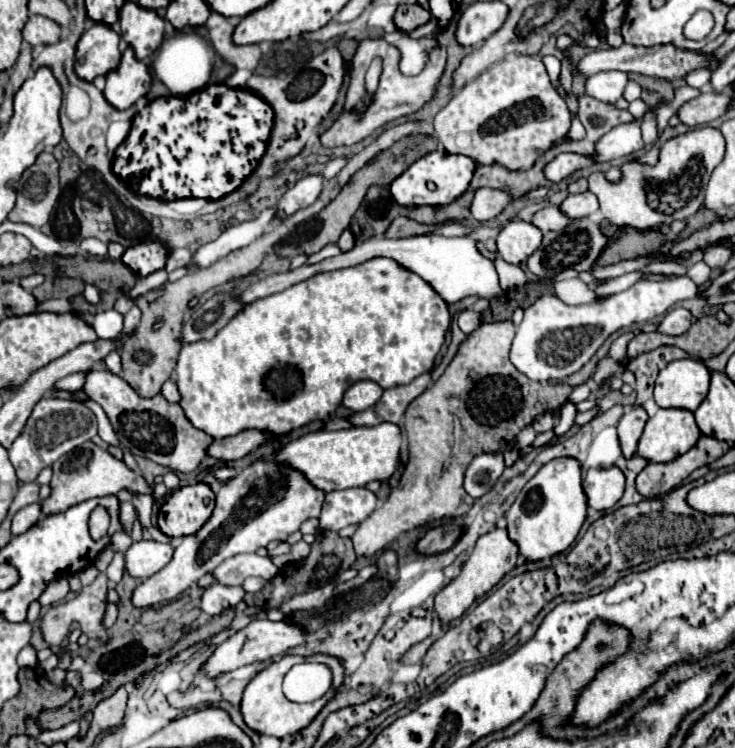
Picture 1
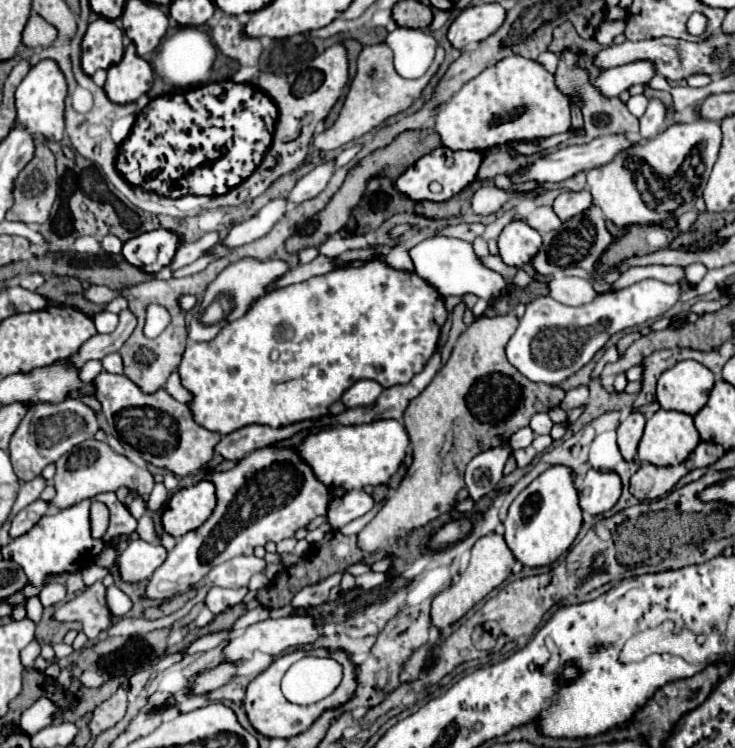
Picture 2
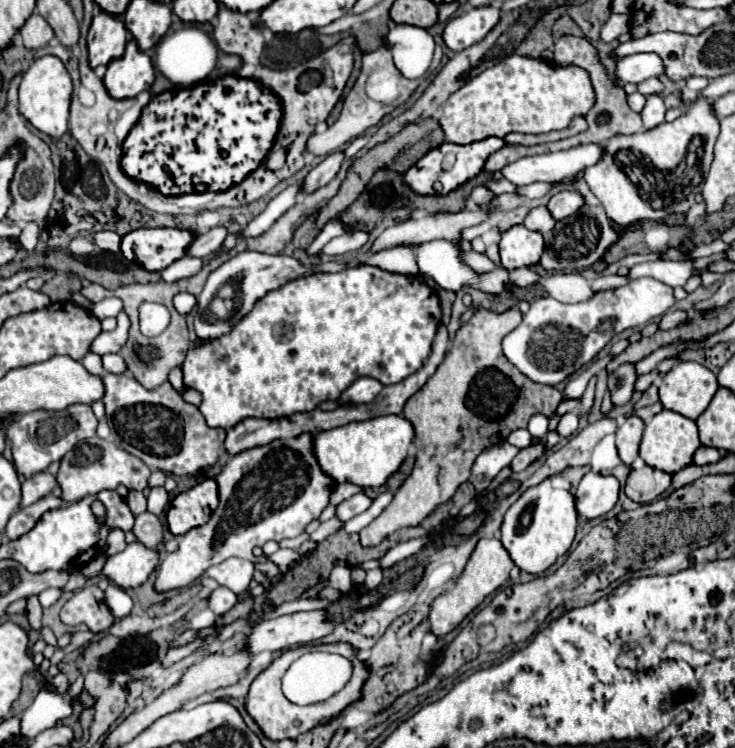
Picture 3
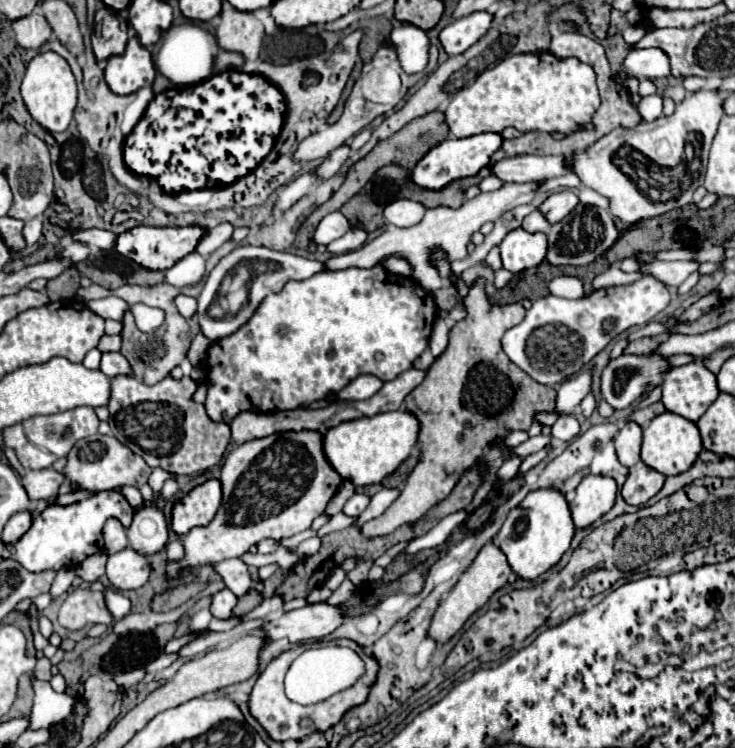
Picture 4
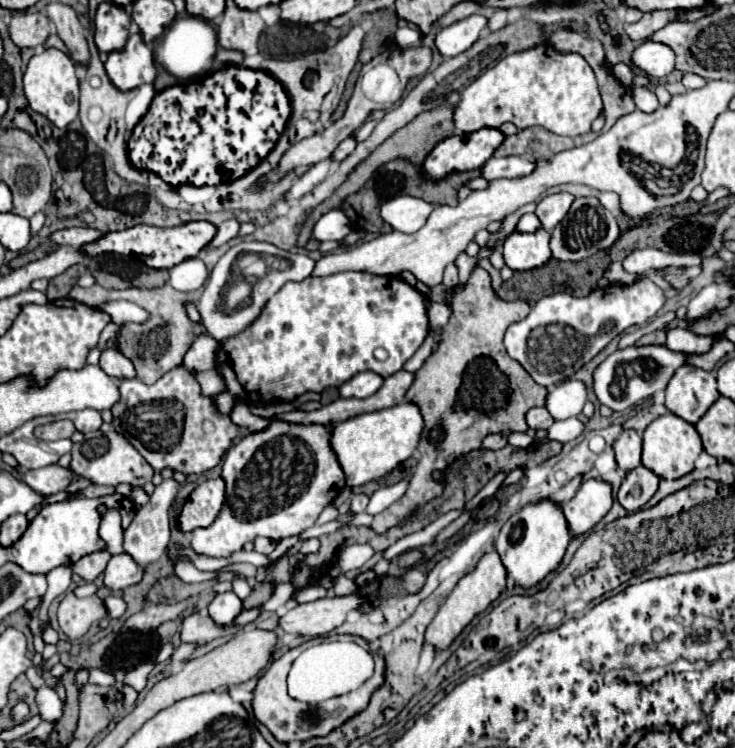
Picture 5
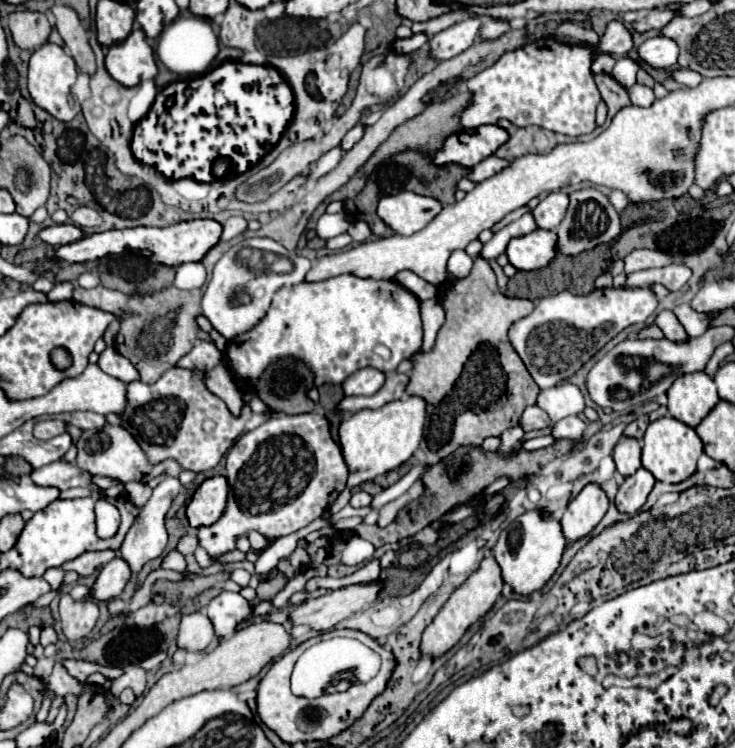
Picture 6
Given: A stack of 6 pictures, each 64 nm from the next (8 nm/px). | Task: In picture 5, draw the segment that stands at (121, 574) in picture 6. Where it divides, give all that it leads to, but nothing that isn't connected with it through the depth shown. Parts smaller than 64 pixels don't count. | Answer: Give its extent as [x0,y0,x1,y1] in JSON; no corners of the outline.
[104,554,142,594]

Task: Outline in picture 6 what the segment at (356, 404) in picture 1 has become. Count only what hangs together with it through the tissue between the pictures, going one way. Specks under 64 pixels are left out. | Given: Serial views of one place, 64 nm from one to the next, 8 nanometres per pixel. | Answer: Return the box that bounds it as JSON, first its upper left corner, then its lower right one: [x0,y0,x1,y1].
[344,368,386,396]

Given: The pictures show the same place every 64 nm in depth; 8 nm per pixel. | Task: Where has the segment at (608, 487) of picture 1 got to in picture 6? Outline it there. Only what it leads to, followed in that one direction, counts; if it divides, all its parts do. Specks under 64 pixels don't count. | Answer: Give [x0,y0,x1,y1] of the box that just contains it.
[562,484,608,544]

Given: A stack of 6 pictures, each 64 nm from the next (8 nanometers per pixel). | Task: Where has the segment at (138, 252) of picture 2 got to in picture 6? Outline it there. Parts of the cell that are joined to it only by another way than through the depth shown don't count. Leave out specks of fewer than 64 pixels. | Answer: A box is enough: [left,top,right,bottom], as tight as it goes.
[54,220,222,266]

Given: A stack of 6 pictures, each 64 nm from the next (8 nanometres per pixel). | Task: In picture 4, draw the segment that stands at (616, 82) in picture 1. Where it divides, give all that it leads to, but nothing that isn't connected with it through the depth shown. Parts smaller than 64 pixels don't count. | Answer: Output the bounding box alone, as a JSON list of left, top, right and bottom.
[624,48,670,78]

